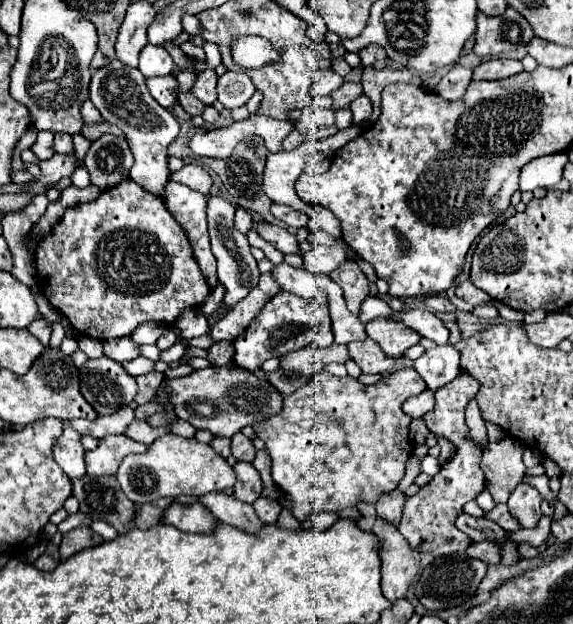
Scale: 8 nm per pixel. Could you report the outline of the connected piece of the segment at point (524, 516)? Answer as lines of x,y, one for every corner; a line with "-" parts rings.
520,483
512,491
508,499
508,507
512,515
522,523
522,527
536,527
538,519
542,517
542,511
540,511
542,501
544,497
534,487
526,487
524,483

